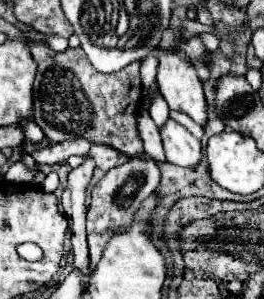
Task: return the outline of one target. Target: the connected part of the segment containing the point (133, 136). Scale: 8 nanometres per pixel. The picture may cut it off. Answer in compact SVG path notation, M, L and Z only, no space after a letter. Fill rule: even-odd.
M35 43L31 51L39 65L33 85L33 119L49 141L59 143L83 137L89 143L109 145L127 157L143 151L143 141L137 131L139 101L143 99L137 61L121 69L121 73L105 75L93 71L81 47L69 47L65 53L55 53L51 47ZM85 97L91 105L85 105Z

